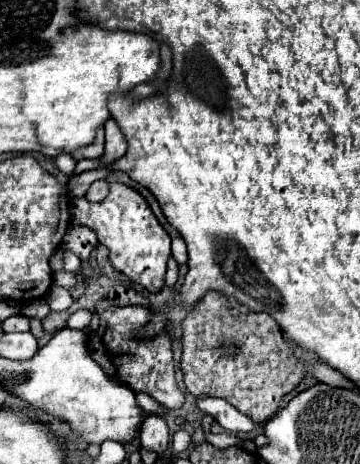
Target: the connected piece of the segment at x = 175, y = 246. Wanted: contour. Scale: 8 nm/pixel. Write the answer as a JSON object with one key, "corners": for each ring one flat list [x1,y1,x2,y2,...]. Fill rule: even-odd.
{"corners":[[182,237,172,239,172,257,176,259,176,263,178,263,178,265,186,263,188,255,186,255,186,243,184,243,184,239,182,239]]}

